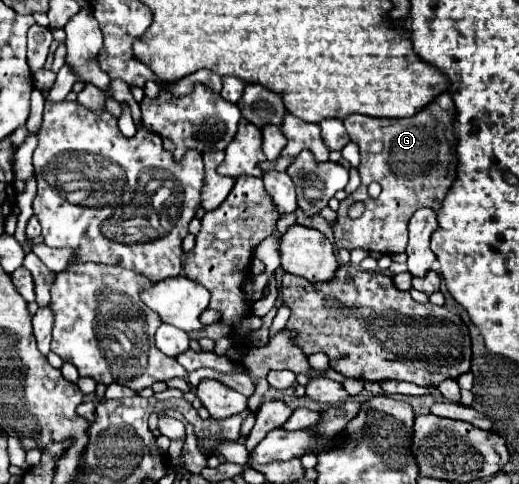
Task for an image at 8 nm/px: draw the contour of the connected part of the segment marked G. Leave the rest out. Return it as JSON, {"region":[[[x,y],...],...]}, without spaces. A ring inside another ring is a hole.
{"region":[[[448,92],[440,94],[412,118],[394,120],[350,114],[344,120],[350,140],[360,148],[358,172],[362,186],[344,202],[340,202],[338,222],[332,224],[336,248],[362,248],[382,254],[398,254],[406,250],[408,220],[412,214],[418,208],[432,208],[436,212],[442,206],[452,182],[456,180],[456,140],[452,134],[452,120],[454,102]],[[372,180],[382,186],[382,194],[378,198],[370,198],[366,192]],[[354,202],[362,202],[366,206],[360,218],[348,216],[348,208]]]}

